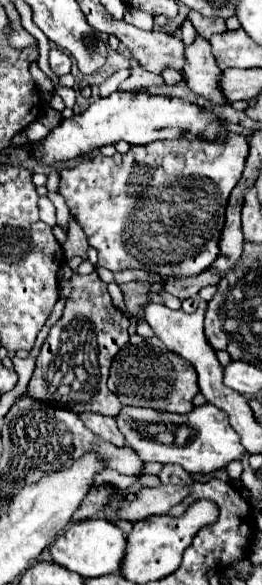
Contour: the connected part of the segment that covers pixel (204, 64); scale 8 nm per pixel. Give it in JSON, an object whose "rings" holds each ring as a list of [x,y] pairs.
{"rings":[[[197,35],[195,43],[185,49],[187,65],[185,65],[185,83],[187,87],[199,95],[209,99],[213,105],[225,105],[227,99],[221,91],[221,69],[215,65],[215,57],[211,53],[211,43],[203,41]]]}

